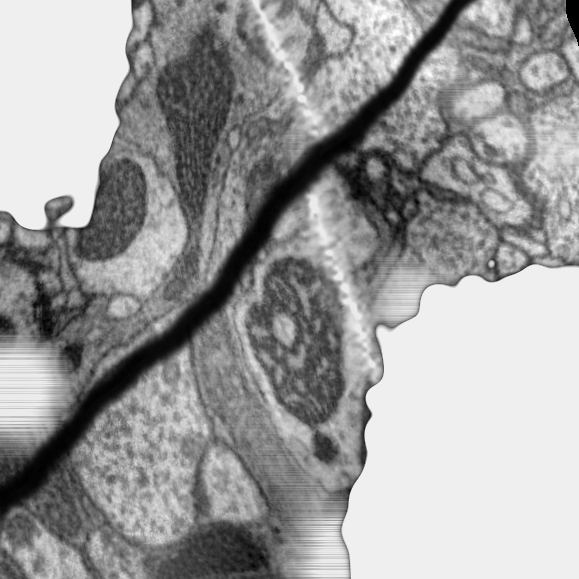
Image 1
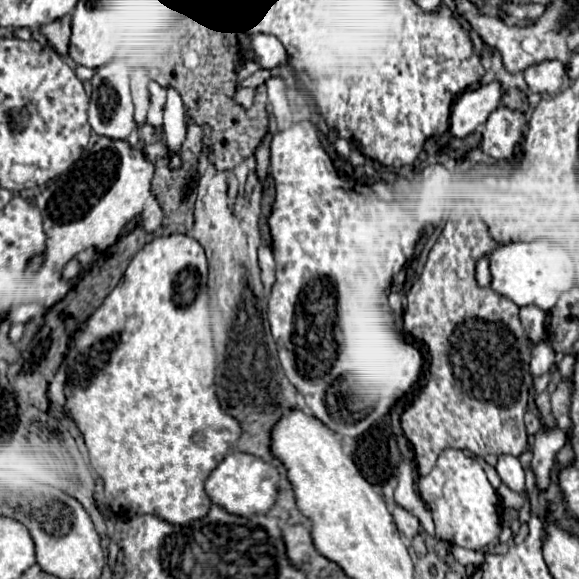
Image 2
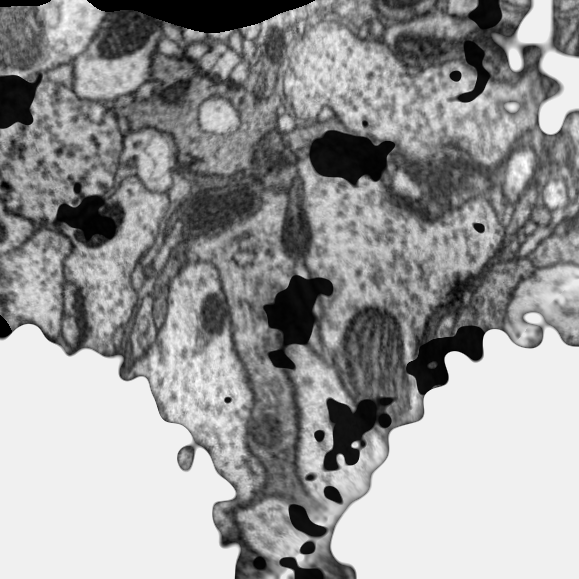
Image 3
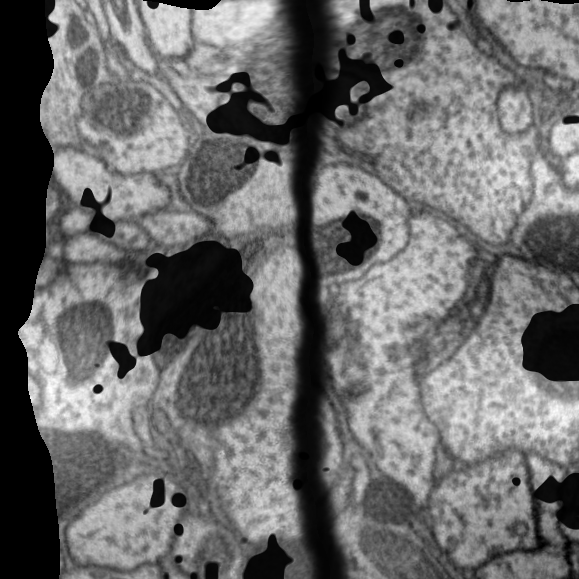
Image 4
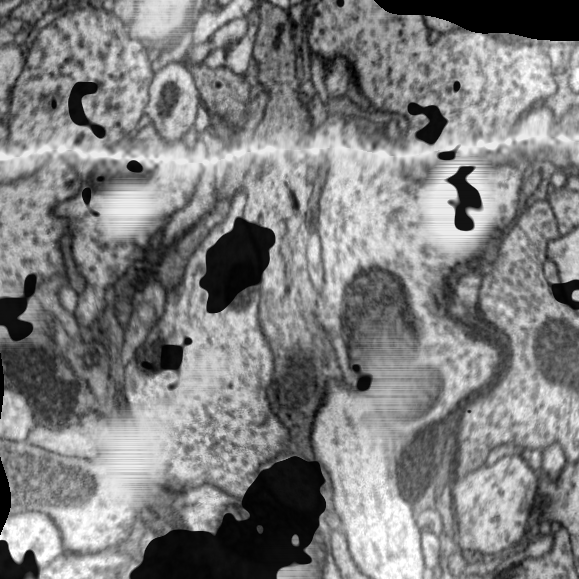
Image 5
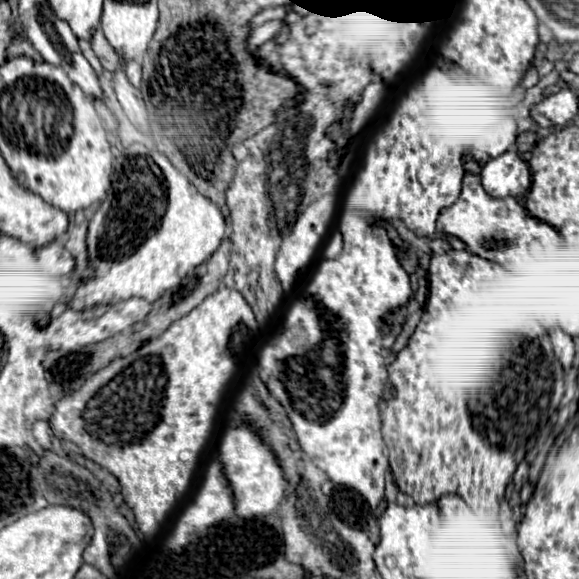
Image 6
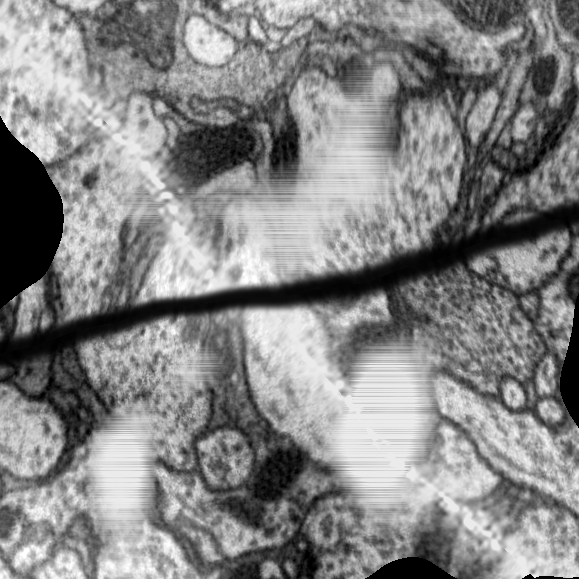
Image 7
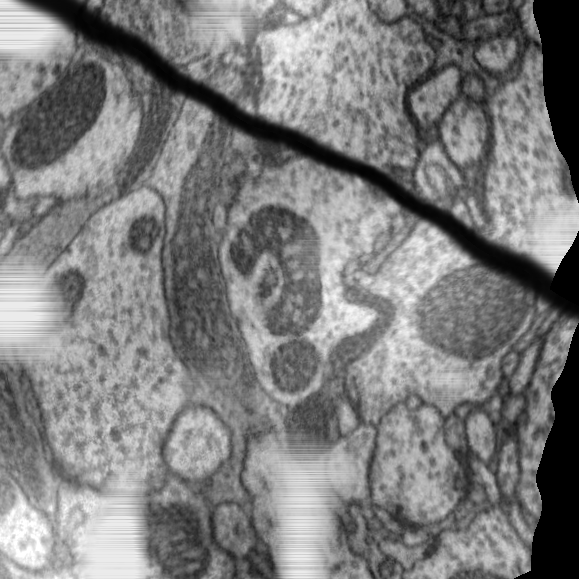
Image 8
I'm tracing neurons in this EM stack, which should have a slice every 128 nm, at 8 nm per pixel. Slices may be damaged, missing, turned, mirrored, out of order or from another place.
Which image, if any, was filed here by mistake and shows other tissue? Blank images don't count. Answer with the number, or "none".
none

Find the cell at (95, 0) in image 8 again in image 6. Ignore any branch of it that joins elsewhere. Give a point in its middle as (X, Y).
(135, 71)

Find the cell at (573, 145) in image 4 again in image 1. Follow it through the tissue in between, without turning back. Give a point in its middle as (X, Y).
(480, 101)

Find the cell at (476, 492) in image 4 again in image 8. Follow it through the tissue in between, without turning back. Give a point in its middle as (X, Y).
(348, 469)

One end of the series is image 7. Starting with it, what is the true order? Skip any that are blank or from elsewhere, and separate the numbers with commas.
7, 3, 5, 2, 8, 1, 6, 4

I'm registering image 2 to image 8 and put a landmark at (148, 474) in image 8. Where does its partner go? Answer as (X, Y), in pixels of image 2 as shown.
(202, 508)

